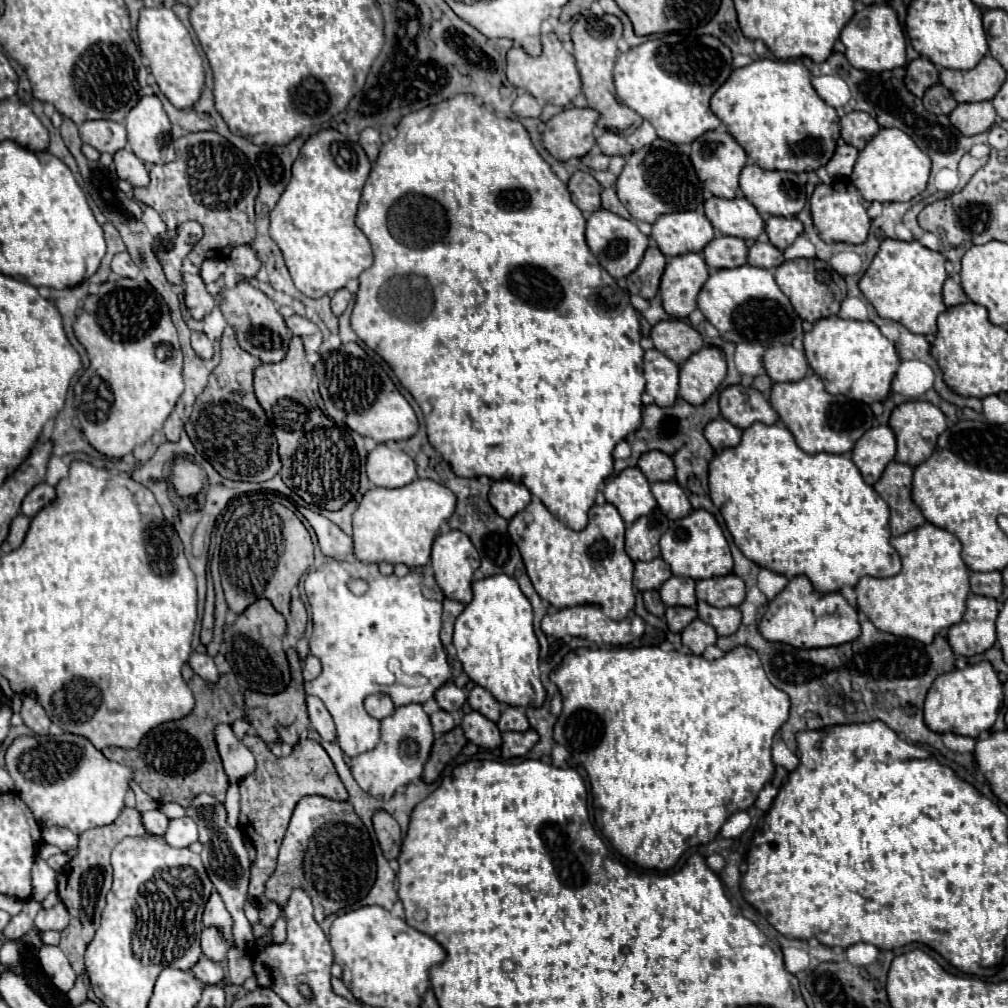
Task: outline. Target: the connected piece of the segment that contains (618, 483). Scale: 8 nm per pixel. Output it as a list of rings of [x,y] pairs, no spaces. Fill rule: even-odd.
[[[627,467],[615,479],[609,479],[603,493],[607,503],[617,507],[627,527],[635,519],[647,515],[653,507],[657,507],[649,481],[639,467]]]

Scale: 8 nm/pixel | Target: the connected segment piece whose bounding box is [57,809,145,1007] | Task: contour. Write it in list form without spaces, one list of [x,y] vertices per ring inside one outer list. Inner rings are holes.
[[[123,809],[121,815],[111,825],[95,827],[95,829],[89,829],[85,833],[81,833],[79,835],[79,851],[77,851],[77,855],[67,863],[67,867],[59,873],[59,879],[57,879],[59,881],[57,895],[65,903],[69,915],[71,915],[71,923],[67,925],[67,929],[61,931],[59,947],[67,955],[69,963],[73,965],[73,969],[79,975],[75,987],[67,993],[69,1003],[73,1007],[79,1007],[81,1003],[87,1001],[87,989],[85,989],[85,985],[81,981],[81,973],[85,969],[83,953],[85,953],[87,943],[93,939],[95,929],[99,927],[99,917],[101,917],[101,911],[105,907],[105,895],[111,889],[111,863],[109,863],[109,855],[111,855],[113,847],[121,839],[125,839],[129,835],[145,835],[145,827],[141,823],[141,813],[137,809]]]

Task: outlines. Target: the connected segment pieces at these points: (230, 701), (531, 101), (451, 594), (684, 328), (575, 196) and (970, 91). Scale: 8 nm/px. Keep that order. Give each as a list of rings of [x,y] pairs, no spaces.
[[[231,673],[221,675],[217,683],[209,685],[213,693],[207,689],[207,683],[199,675],[193,675],[193,679],[189,681],[189,687],[195,691],[195,699],[197,699],[197,707],[193,709],[189,717],[169,721],[151,729],[143,737],[137,749],[109,747],[103,751],[109,759],[133,767],[135,783],[147,795],[151,795],[157,803],[173,801],[173,803],[179,803],[181,807],[189,807],[189,803],[201,793],[213,795],[217,801],[223,801],[227,785],[229,785],[219,751],[217,751],[215,729],[221,723],[233,725],[237,719],[245,715],[245,701],[243,701],[243,695],[239,693],[241,689],[235,681],[235,675]]]
[[[521,93],[513,103],[513,113],[517,117],[539,117],[541,115],[541,103],[533,95]]]
[[[461,531],[441,533],[431,551],[431,565],[437,585],[447,599],[467,605],[473,599],[471,583],[479,567],[479,555],[469,537]]]
[[[679,319],[657,323],[651,329],[651,339],[655,343],[655,349],[665,353],[677,365],[685,363],[693,353],[697,353],[703,347],[701,333]]]
[[[575,171],[569,179],[569,191],[573,203],[583,213],[593,213],[601,209],[601,185],[587,171]]]
[[[985,55],[979,65],[969,71],[941,71],[941,83],[953,93],[959,103],[977,103],[993,99],[1005,79],[1005,69],[991,55]]]

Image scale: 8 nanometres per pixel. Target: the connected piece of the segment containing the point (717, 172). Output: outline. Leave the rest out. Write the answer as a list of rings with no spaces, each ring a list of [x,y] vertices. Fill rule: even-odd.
[[[715,129],[691,143],[691,163],[707,191],[711,191],[715,197],[733,199],[739,189],[741,169],[747,165],[747,153],[725,129]]]

